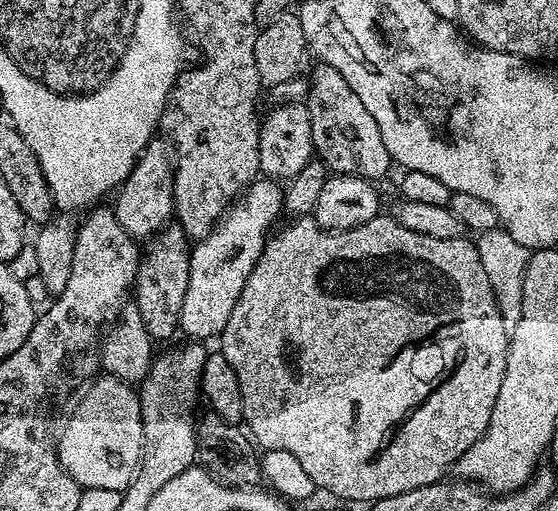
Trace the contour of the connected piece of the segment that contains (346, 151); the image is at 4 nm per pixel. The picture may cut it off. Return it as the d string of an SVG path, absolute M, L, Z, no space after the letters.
M318 63L308 80L307 107L316 159L321 160L330 173L338 176L358 176L377 182L380 176L387 175L391 161L387 146L383 146L383 134L379 134L379 122L367 114L367 106L359 102L355 90L347 86L343 74L330 64Z

